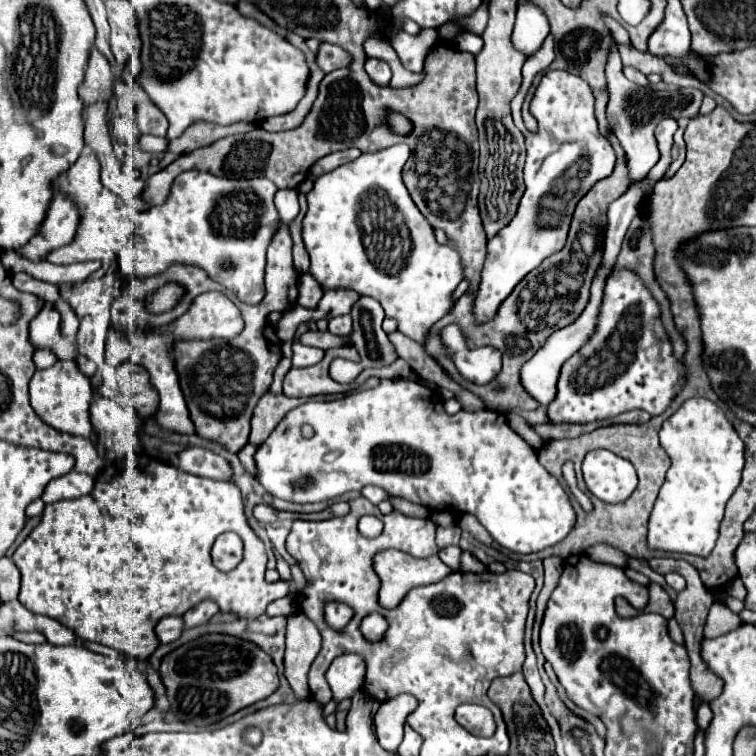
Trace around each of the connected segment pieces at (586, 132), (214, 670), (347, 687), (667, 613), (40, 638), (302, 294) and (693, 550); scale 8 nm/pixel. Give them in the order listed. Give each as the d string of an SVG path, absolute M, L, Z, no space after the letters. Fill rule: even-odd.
M552 34L546 37L542 47L530 55L522 69L522 85L516 97L510 101L510 111L514 117L514 125L522 131L526 139L526 165L524 165L524 181L526 181L526 193L520 201L520 209L516 217L504 227L496 237L488 241L488 257L482 271L482 281L478 289L478 297L474 301L474 315L478 323L486 323L492 319L500 307L500 303L512 293L512 289L532 271L536 269L546 257L558 253L568 235L570 219L576 209L576 203L600 181L612 175L616 153L608 139L600 135L598 123L594 117L594 95L590 85L580 79L578 75L572 75L568 71L546 71L540 85L536 87L536 93L530 101L530 113L538 121L538 131L542 135L530 133L520 115L522 99L526 97L530 89L532 77L536 73L548 69L555 56L555 41ZM576 165L576 175L570 177L566 183L566 191L560 197L554 197L558 183L566 175L568 169ZM554 203L562 203L554 207Z
M210 633L184 643L164 655L160 675L168 691L170 711L178 721L208 727L224 717L270 697L278 687L278 669L272 657L256 643L232 635Z
M348 653L348 655L336 657L326 673L334 699L342 701L346 697L352 697L354 691L362 687L364 673L366 673L366 663L362 655Z
M650 585L648 589L650 589L650 603L644 611L662 613L666 619L672 619L674 617L674 603L672 603L670 595L666 591L654 591L654 585Z
M16 631L16 633L12 633L12 637L16 637L18 641L24 641L24 643L44 643L44 635L38 631L26 631L26 633Z
M308 273L300 275L300 287L298 287L298 305L306 307L306 309L312 309L312 307L318 307L322 299L322 287L316 283L316 279Z
M688 399L664 421L660 429L660 445L664 449L670 447L670 451L676 453L650 515L648 545L670 553L706 557L716 545L718 527L724 517L724 503L740 485L744 467L742 439L716 403L708 399Z

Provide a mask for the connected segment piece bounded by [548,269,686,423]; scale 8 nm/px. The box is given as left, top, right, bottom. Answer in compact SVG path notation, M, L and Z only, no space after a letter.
M618 269L608 277L596 335L562 367L558 395L548 407L548 417L552 423L590 423L632 409L660 415L670 407L684 375L686 367L672 353L658 301L634 271Z

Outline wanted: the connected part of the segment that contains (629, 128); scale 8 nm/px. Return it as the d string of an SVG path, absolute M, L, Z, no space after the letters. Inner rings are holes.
M612 47L606 65L606 81L608 81L608 121L612 133L618 137L620 145L626 151L630 179L642 179L648 173L648 161L658 161L660 151L654 137L654 129L662 117L672 115L672 93L670 91L652 91L650 87L640 87L628 81L622 73L622 63L618 55L618 47Z

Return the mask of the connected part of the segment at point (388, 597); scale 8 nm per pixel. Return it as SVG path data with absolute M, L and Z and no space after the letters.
M395 549L377 553L373 559L373 567L381 580L379 603L384 609L394 609L412 588L438 583L448 573L452 573L452 569L448 565L444 565L438 555L426 557L426 559L417 559Z

